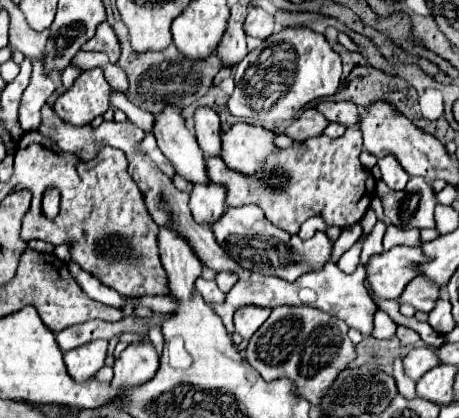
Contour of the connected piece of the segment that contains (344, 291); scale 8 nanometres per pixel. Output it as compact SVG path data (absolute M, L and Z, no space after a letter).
M326 263L324 269L310 271L308 275L302 275L300 279L296 279L292 283L284 281L280 277L264 277L264 275L252 273L248 279L240 279L226 295L226 301L222 305L214 305L214 311L220 315L226 329L232 333L234 331L232 315L242 305L258 305L258 307L270 307L270 309L276 305L310 305L310 307L318 307L338 319L344 319L348 327L358 329L362 335L372 335L374 315L378 311L378 305L372 301L372 297L368 295L366 287L362 284L365 280L366 271L361 264L352 275L346 275L336 267L336 263Z

